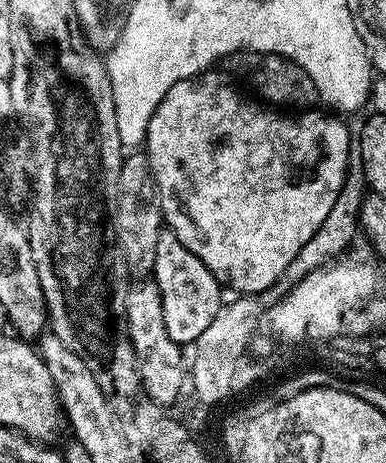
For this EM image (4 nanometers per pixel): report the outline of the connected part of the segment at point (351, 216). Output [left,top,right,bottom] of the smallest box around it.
[282,123,368,287]

